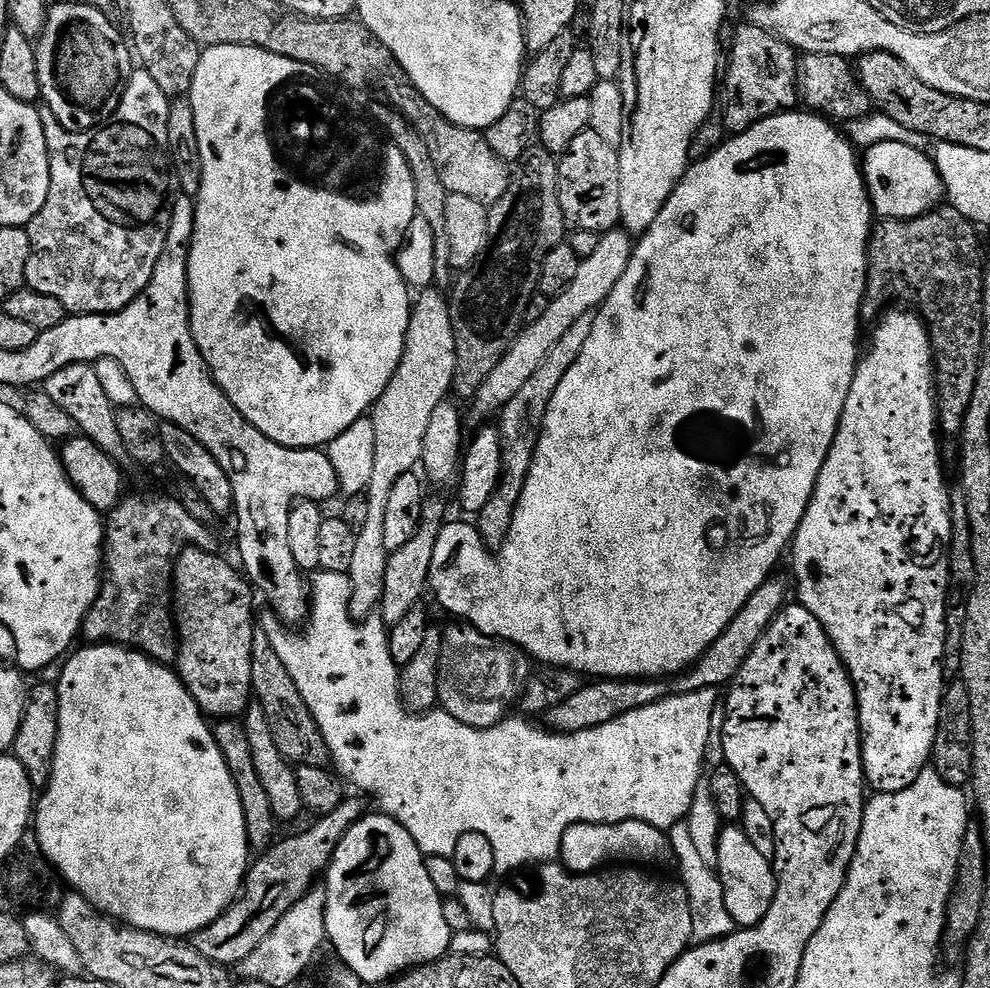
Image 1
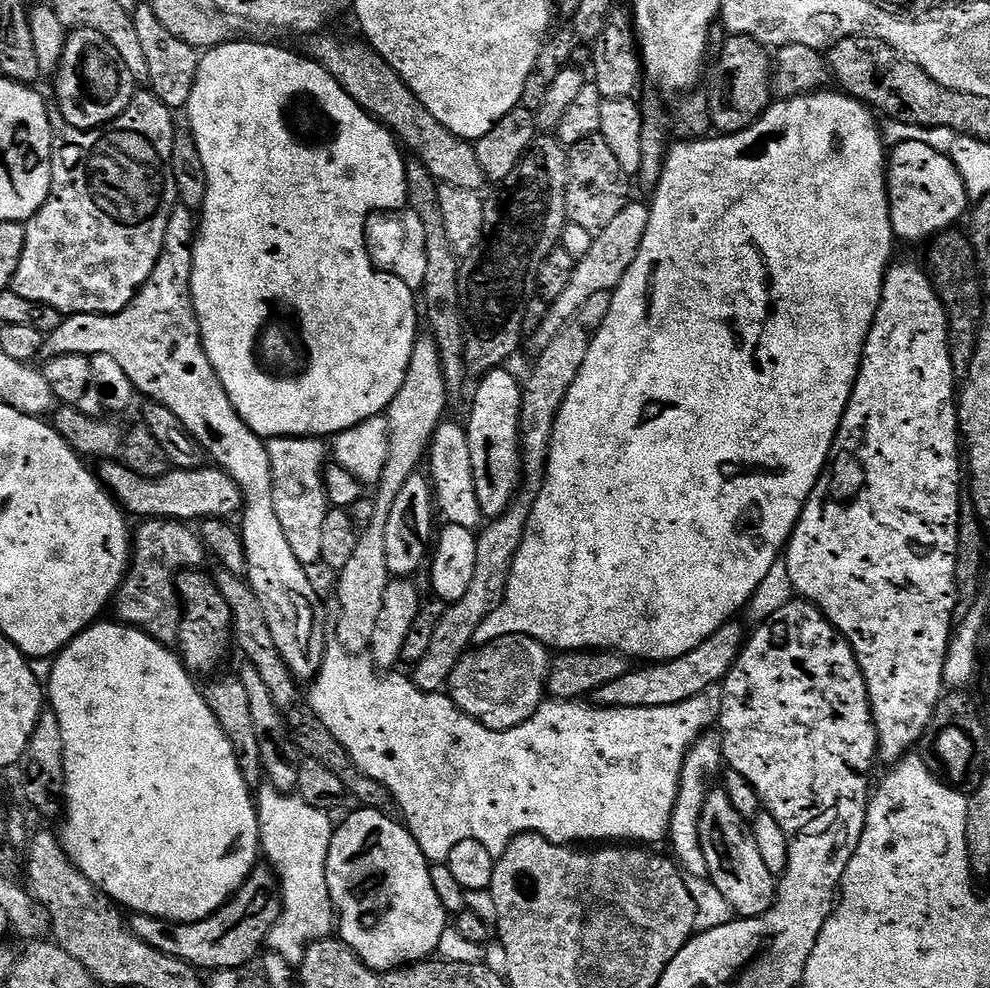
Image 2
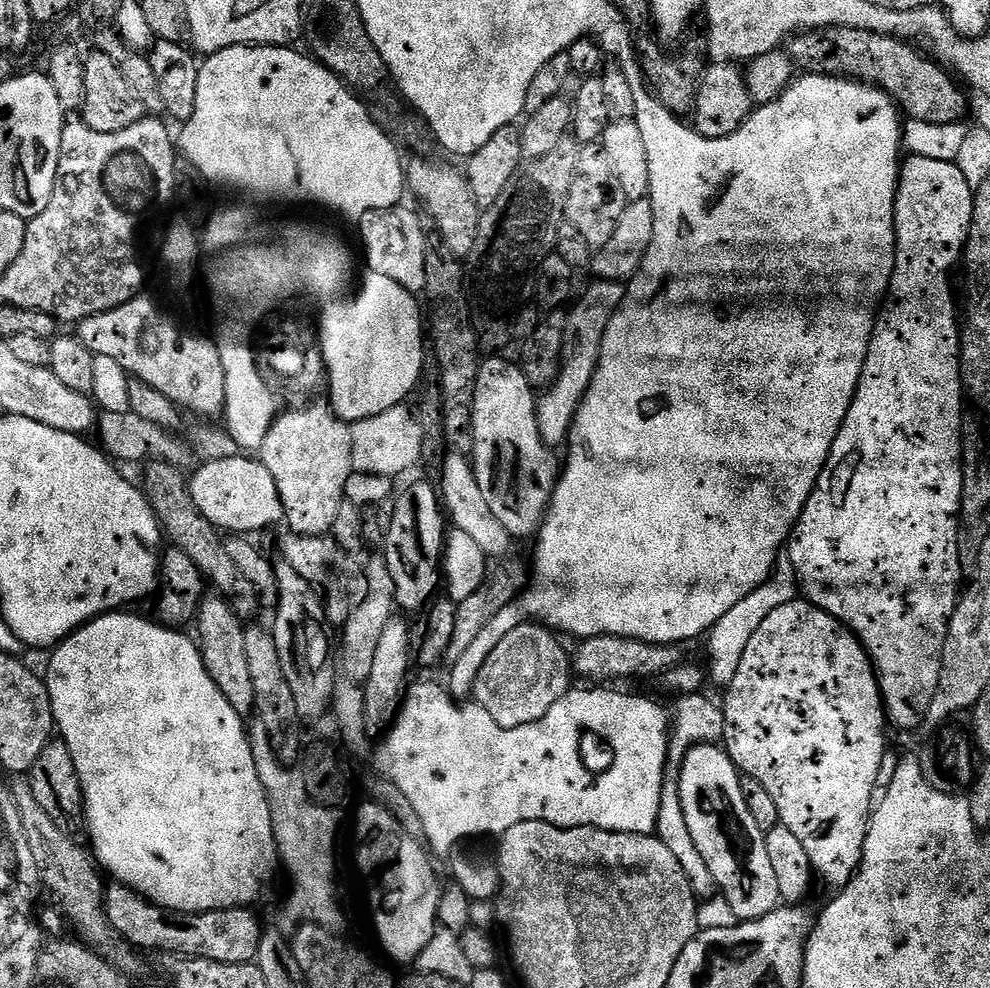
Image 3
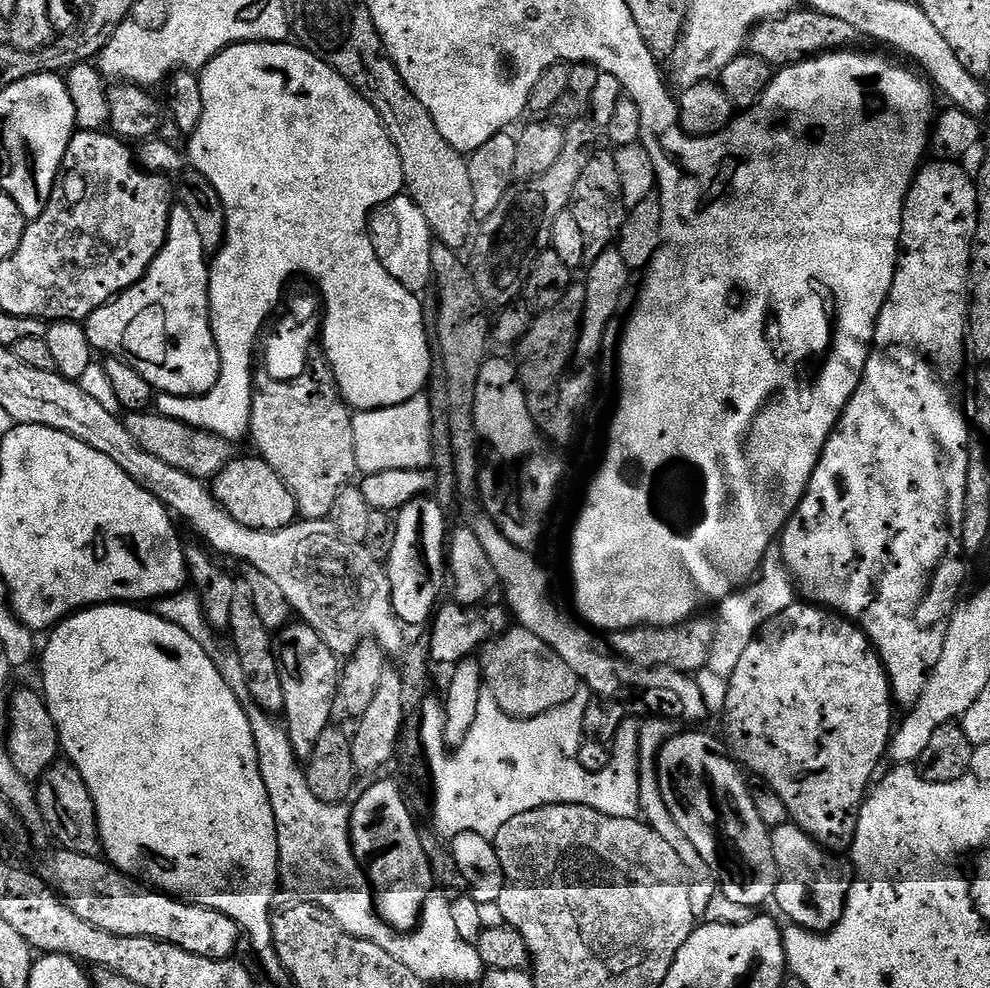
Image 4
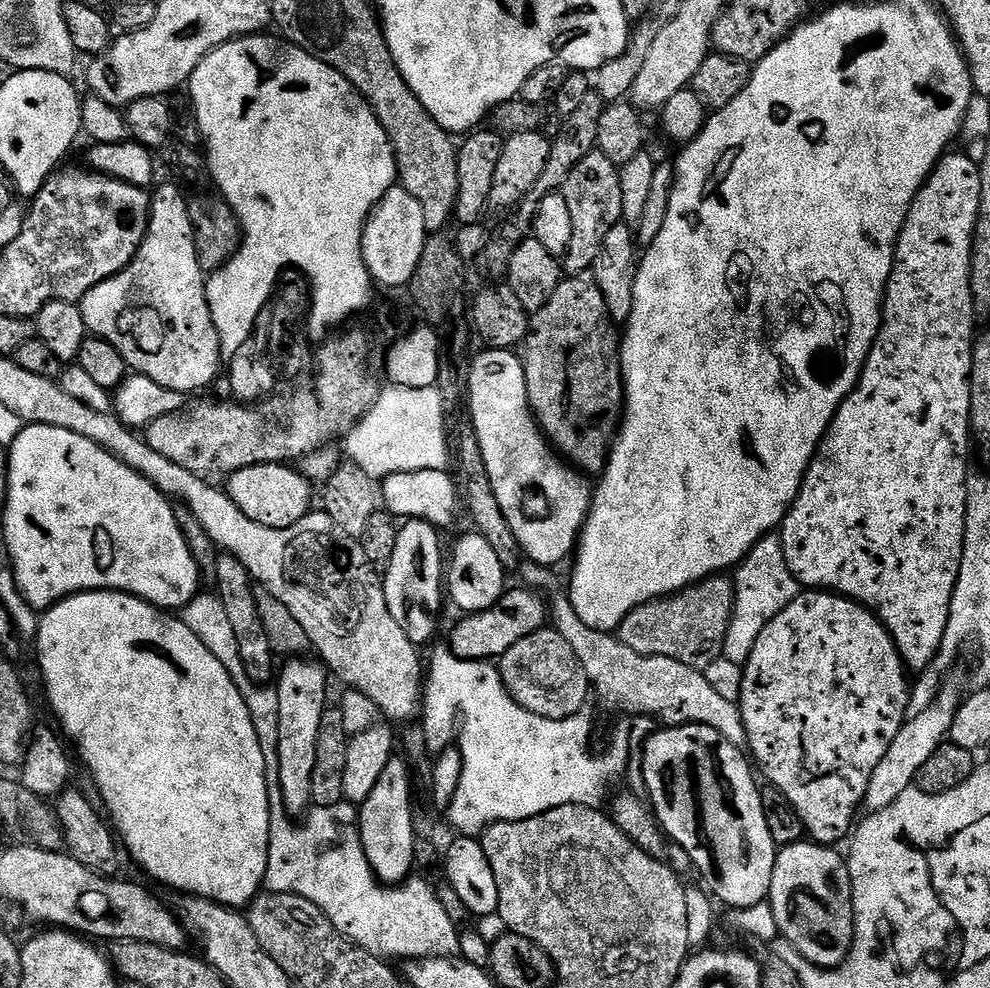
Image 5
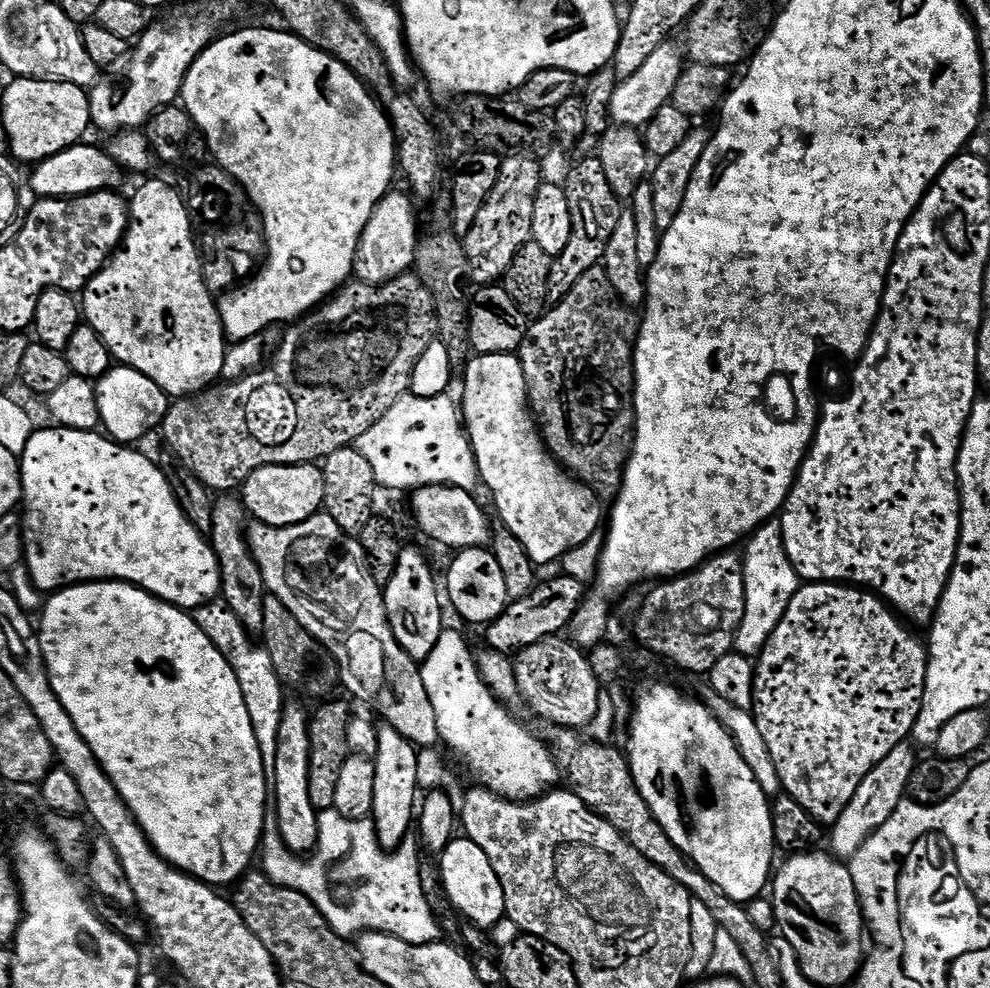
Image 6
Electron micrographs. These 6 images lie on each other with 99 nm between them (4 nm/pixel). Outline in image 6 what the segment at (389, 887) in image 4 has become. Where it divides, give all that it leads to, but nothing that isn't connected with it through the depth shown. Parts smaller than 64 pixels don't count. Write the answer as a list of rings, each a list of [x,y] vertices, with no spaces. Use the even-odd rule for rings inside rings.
[[[381,723],[377,727],[377,754],[374,757],[374,806],[371,819],[376,824],[378,842],[385,850],[395,850],[400,844],[409,839],[408,827],[413,827],[414,813],[418,808],[416,792],[420,788],[418,782],[419,751],[415,744],[411,744],[398,730],[390,725]]]

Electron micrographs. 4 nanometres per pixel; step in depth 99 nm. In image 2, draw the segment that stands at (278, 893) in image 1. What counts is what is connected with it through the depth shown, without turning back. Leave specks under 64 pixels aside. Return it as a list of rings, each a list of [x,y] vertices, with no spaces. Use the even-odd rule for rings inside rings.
[[[253,871],[240,885],[235,896],[216,911],[214,916],[199,920],[196,924],[173,924],[153,916],[133,915],[130,931],[139,940],[146,942],[154,950],[167,956],[184,960],[197,970],[219,970],[221,968],[243,968],[251,965],[251,960],[265,947],[269,929],[280,916],[279,903],[268,904],[267,871]]]

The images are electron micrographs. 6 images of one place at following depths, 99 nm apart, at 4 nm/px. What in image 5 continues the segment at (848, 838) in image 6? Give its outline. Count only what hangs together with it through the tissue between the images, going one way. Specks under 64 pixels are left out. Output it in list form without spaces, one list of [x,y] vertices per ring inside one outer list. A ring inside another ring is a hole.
[[[948,686],[941,687],[933,703],[913,720],[905,719],[904,724],[898,730],[894,742],[890,742],[890,750],[882,754],[882,762],[874,766],[874,774],[870,774],[870,786],[866,786],[863,807],[869,813],[882,810],[890,806],[906,789],[913,787],[918,770],[930,759],[930,754],[938,750],[941,744],[948,740],[948,732],[952,729],[954,714],[962,703],[954,689]]]

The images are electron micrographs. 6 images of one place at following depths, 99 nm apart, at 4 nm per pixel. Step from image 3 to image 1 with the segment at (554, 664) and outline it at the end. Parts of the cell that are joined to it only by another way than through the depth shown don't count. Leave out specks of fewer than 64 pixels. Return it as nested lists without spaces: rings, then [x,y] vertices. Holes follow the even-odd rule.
[[[460,627],[464,628],[448,628],[442,632],[438,704],[466,726],[492,728],[509,715],[508,707],[517,703],[522,691],[520,672],[529,671],[529,661],[516,657],[518,649],[515,643],[484,636],[478,628]]]

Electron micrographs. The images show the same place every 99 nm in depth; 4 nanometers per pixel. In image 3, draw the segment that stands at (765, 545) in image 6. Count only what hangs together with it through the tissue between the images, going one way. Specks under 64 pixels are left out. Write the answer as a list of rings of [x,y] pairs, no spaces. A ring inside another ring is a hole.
[[[781,554],[776,557],[776,564],[772,567],[772,573],[768,576],[768,580],[762,582],[762,586],[758,586],[758,590],[746,594],[746,598],[742,598],[742,602],[738,602],[738,606],[734,606],[728,613],[722,614],[722,618],[718,618],[712,631],[707,633],[707,679],[711,683],[713,680],[720,690],[727,689],[728,684],[734,682],[734,674],[738,674],[738,662],[742,662],[742,654],[746,654],[746,646],[750,643],[750,638],[754,638],[754,630],[758,630],[758,626],[762,626],[762,622],[766,622],[767,616],[774,614],[774,610],[778,610],[778,606],[786,606],[791,600],[797,599],[797,596],[796,571],[787,554]]]

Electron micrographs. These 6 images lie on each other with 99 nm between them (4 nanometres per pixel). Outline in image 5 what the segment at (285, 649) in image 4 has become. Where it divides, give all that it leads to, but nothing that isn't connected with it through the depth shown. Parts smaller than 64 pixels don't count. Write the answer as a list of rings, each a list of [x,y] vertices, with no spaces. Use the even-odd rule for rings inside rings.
[[[292,658],[287,661],[284,669],[279,669],[278,678],[274,687],[278,694],[278,762],[279,762],[279,785],[282,786],[283,805],[289,816],[293,818],[305,815],[312,804],[312,786],[315,765],[315,755],[317,754],[318,734],[322,726],[322,714],[328,700],[328,680],[329,673],[323,663],[309,658]]]

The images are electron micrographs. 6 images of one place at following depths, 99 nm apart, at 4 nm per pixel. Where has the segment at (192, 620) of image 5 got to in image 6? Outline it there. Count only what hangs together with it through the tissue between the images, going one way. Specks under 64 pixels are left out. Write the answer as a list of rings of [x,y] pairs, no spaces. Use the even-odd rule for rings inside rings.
[[[223,602],[204,604],[194,612],[198,626],[214,646],[230,662],[234,674],[238,678],[238,686],[242,686],[242,698],[246,698],[246,710],[250,710],[250,722],[254,726],[254,734],[258,738],[258,750],[262,750],[262,762],[266,770],[266,806],[264,807],[264,836],[260,839],[258,864],[265,876],[275,884],[290,890],[298,890],[326,918],[326,922],[345,938],[356,938],[366,932],[385,932],[391,936],[402,938],[407,944],[435,944],[441,939],[439,922],[431,913],[423,895],[419,866],[422,861],[419,843],[412,838],[405,840],[395,850],[386,851],[378,842],[376,824],[369,818],[366,820],[347,820],[335,810],[321,811],[317,818],[317,842],[314,851],[308,855],[300,855],[291,851],[278,826],[277,799],[275,797],[274,762],[278,742],[278,726],[282,722],[282,714],[286,703],[286,689],[280,683],[280,675],[274,670],[274,662],[270,662],[270,654],[242,626],[238,614],[230,610]]]

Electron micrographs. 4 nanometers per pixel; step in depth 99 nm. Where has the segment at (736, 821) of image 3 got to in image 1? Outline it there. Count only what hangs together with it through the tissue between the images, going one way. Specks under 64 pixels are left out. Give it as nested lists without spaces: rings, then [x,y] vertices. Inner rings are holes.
[[[724,826],[718,838],[718,875],[726,898],[726,910],[730,910],[733,925],[740,928],[752,928],[770,910],[776,893],[776,874],[774,864],[769,857],[758,854],[758,849],[746,838],[743,828]]]

